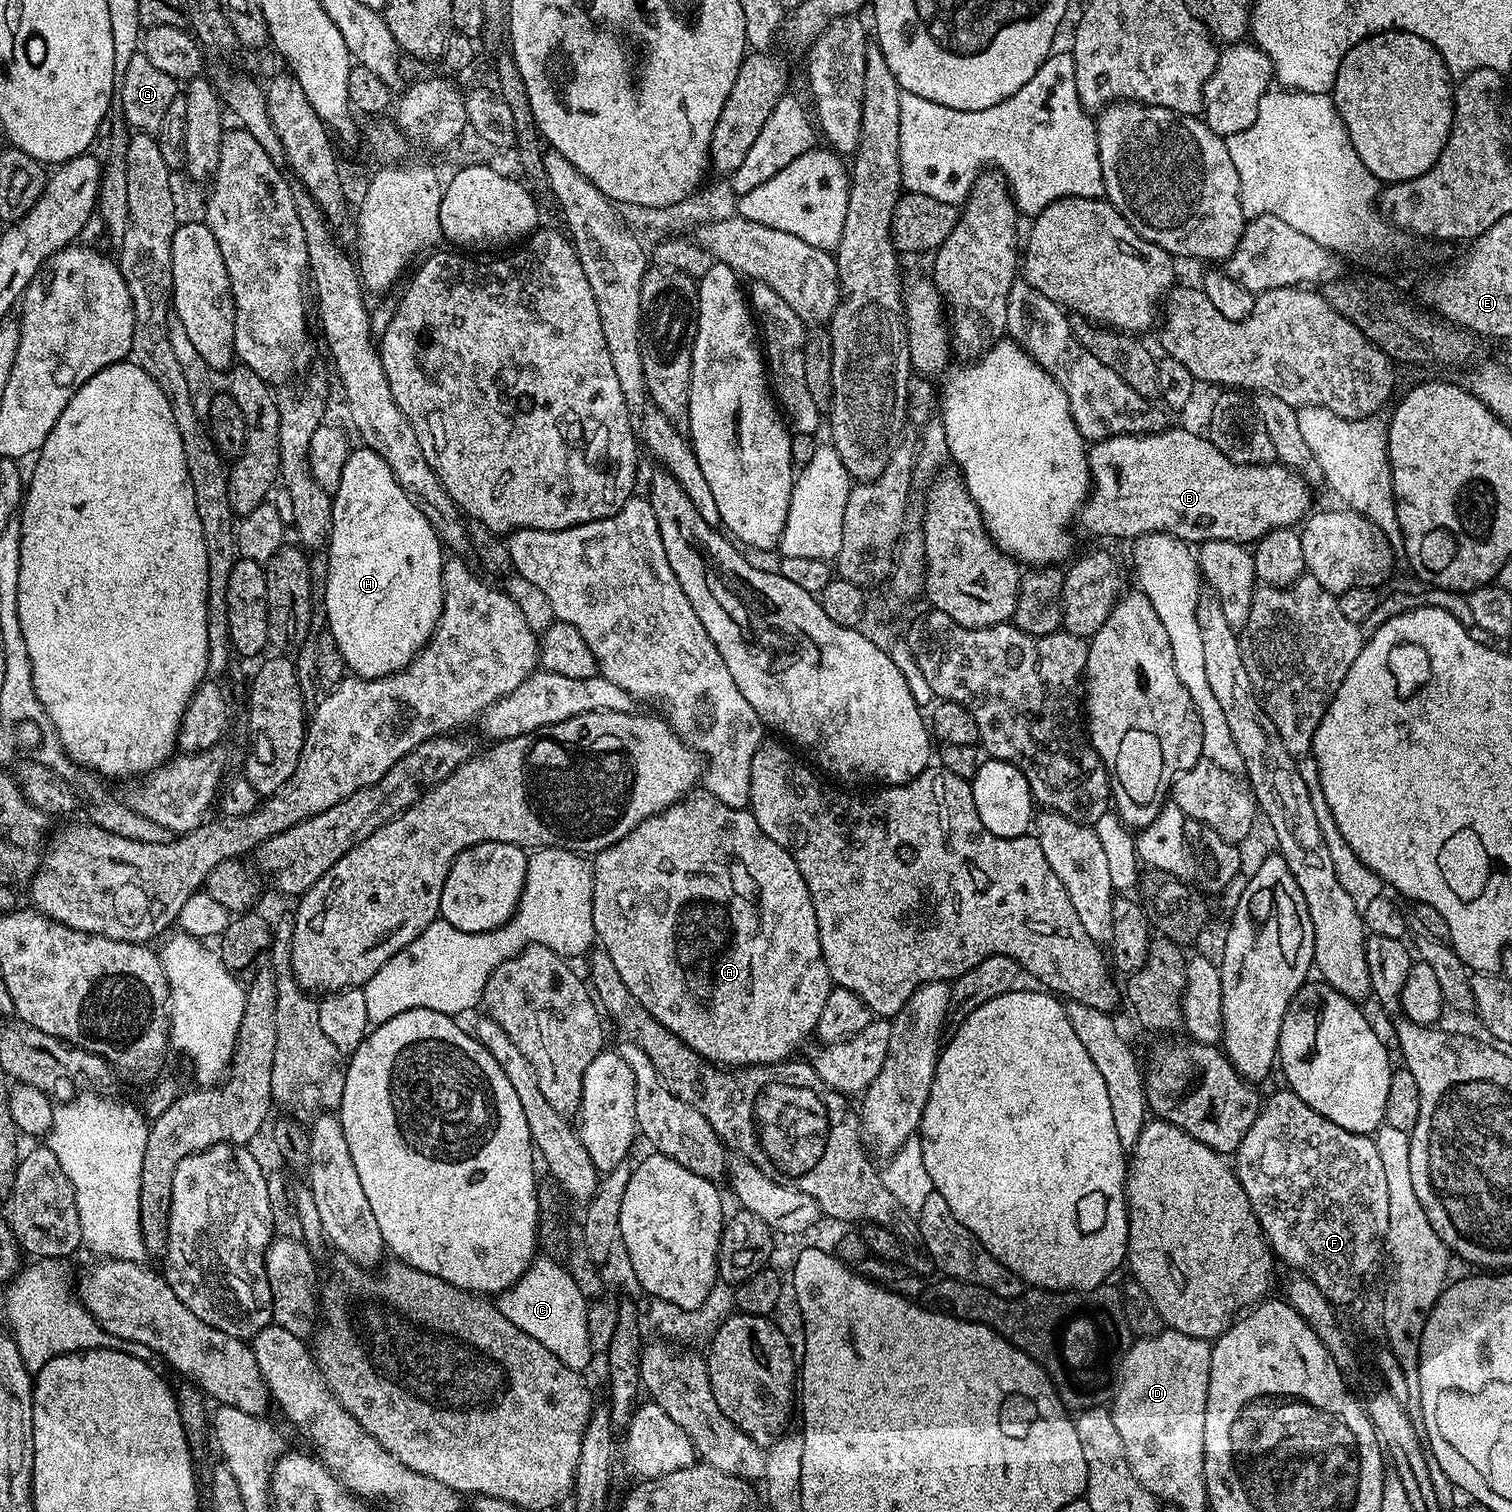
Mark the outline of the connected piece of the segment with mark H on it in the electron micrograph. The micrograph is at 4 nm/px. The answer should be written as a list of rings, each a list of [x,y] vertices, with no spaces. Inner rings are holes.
[[[363,446],[353,447],[348,454],[348,461],[341,472],[341,484],[332,496],[332,534],[326,545],[326,559],[328,562],[328,581],[326,582],[325,614],[326,628],[338,646],[347,671],[355,674],[361,680],[381,680],[384,676],[393,676],[396,672],[403,672],[417,656],[423,652],[436,625],[440,623],[440,615],[444,609],[444,562],[446,552],[440,542],[440,536],[430,526],[426,514],[402,490],[400,483],[394,478],[390,466],[372,448]]]

